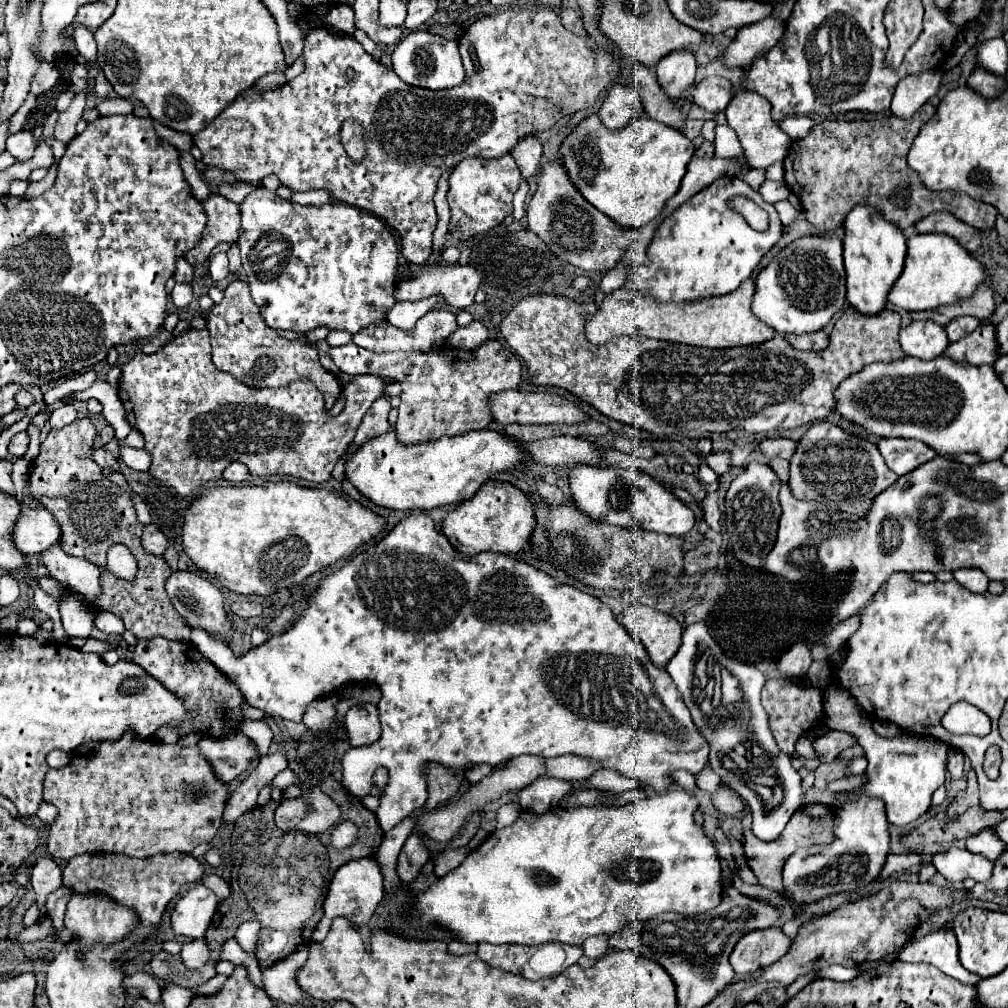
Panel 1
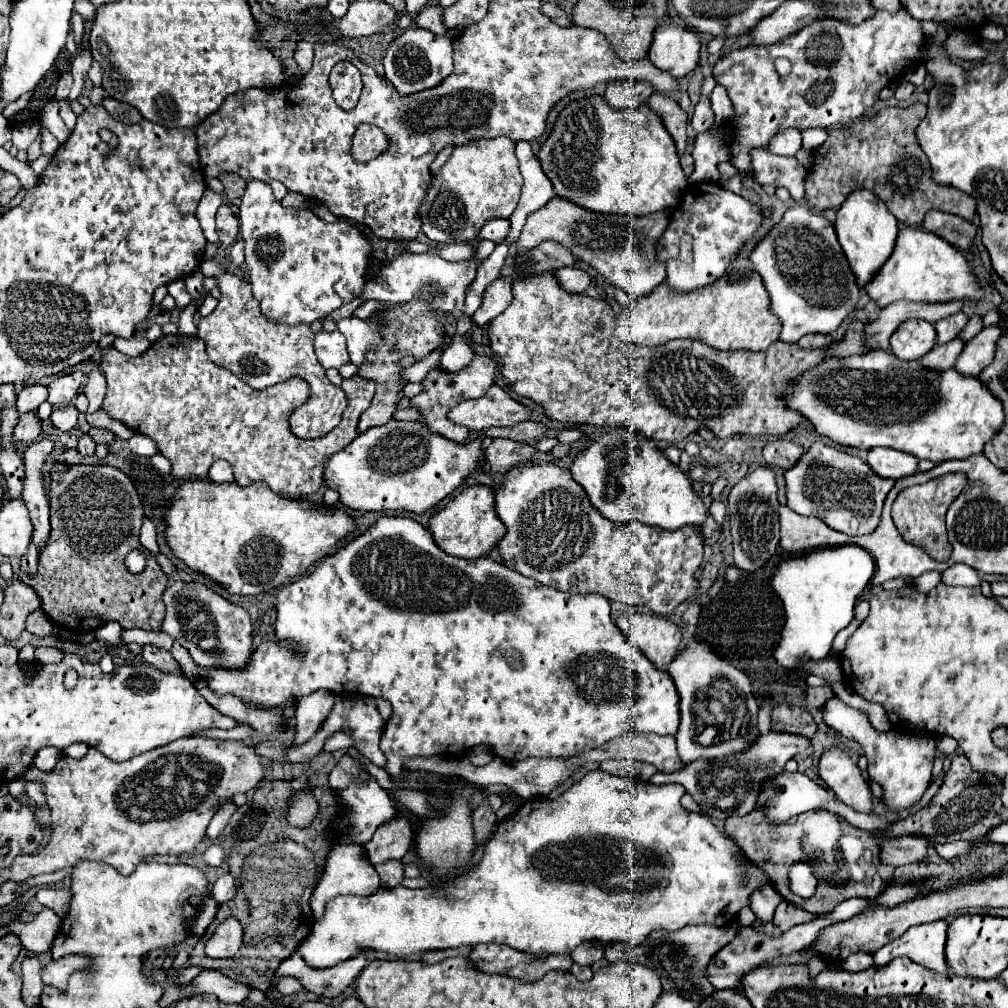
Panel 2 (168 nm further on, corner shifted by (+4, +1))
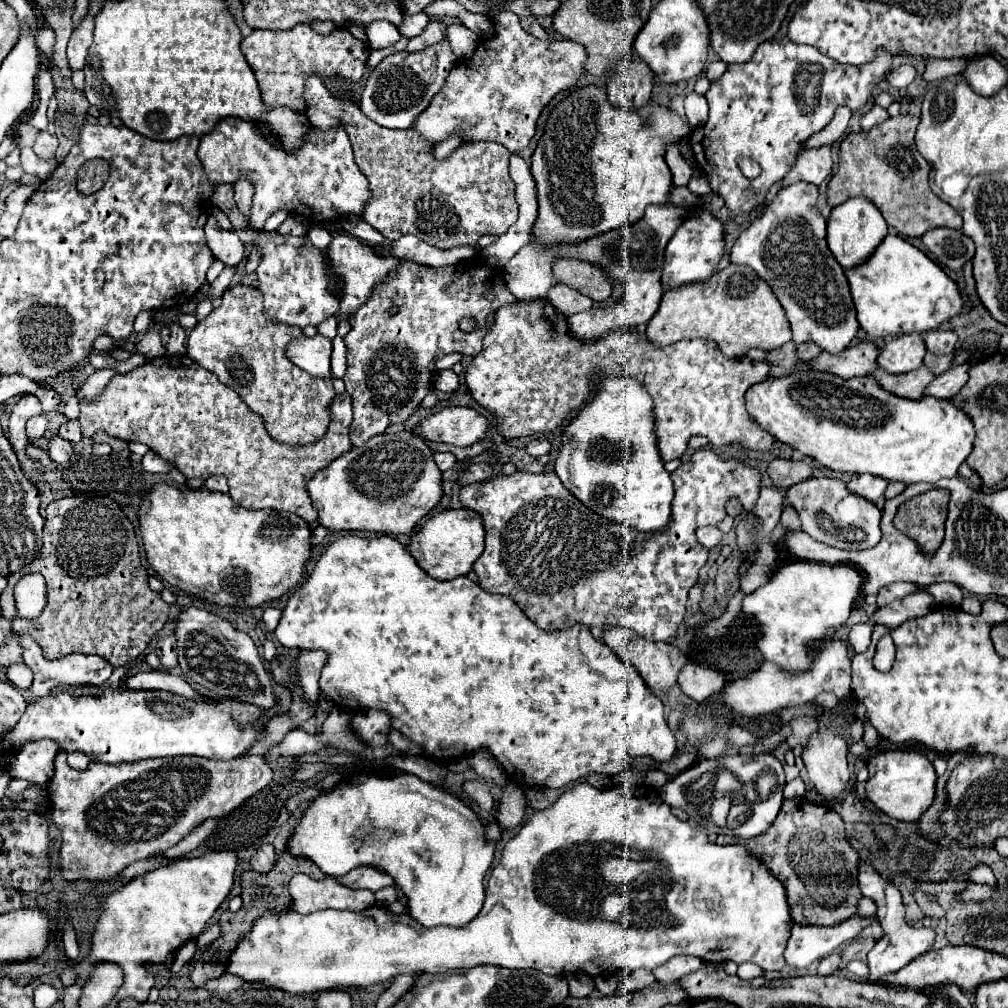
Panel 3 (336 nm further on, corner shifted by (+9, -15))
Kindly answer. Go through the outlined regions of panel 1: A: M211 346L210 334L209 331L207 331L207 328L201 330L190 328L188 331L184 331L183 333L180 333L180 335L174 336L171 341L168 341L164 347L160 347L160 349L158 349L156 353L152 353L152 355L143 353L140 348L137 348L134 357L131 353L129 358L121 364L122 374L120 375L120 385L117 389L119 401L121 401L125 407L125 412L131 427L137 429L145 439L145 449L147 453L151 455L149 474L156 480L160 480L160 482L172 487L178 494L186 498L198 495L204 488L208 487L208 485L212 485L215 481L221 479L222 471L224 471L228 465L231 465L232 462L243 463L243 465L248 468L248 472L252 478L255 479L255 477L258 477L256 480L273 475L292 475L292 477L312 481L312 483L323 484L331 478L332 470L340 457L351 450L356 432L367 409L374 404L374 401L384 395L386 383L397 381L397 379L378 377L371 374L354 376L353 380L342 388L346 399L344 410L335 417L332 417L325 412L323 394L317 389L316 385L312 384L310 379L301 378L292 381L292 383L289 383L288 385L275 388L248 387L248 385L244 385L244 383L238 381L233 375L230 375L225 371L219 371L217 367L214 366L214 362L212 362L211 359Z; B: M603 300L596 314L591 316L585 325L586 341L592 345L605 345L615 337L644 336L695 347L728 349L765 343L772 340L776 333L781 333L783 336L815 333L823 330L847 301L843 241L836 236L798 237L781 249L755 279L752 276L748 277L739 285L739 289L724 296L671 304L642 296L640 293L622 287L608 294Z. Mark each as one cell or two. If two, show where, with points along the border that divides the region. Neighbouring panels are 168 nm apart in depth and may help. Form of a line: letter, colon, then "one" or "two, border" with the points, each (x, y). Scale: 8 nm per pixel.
A: one
B: two, border (755, 279), (756, 287), (751, 300), (750, 310), (776, 332)

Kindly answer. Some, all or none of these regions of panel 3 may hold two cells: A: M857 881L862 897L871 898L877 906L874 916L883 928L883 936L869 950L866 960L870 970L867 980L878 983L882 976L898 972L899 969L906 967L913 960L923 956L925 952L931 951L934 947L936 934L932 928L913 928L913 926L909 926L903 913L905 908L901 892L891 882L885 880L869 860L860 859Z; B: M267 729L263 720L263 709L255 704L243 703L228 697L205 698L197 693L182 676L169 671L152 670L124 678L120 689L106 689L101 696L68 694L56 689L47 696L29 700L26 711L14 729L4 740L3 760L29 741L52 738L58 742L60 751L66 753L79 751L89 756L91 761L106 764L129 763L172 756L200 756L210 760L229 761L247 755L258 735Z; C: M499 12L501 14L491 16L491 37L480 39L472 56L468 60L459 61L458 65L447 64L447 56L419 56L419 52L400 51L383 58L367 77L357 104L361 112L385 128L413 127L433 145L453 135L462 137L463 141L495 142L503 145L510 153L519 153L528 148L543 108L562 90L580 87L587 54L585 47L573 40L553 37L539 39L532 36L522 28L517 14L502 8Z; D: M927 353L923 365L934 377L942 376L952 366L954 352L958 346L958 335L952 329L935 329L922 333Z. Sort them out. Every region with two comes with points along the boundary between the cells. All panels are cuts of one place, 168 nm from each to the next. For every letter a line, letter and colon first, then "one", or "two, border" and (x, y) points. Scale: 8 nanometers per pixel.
A: one
B: two, border (122, 687), (129, 690), (159, 689), (171, 691), (190, 699), (204, 698)
C: two, border (456, 65), (448, 73), (444, 85), (415, 119), (412, 124), (413, 126)
D: two, border (927, 351), (935, 354), (953, 353)

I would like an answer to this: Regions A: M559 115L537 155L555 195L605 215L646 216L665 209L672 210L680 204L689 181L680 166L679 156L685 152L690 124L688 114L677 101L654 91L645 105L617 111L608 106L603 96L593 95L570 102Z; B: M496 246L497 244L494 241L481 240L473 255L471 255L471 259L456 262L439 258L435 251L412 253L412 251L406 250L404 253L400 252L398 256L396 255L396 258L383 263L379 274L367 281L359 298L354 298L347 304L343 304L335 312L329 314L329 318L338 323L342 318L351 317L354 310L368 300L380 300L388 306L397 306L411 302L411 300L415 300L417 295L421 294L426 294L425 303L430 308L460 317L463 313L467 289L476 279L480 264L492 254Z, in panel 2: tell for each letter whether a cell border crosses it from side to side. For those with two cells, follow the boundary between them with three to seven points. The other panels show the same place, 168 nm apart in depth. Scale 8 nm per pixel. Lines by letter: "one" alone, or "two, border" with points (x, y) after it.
A: two, border (646, 103), (660, 117), (679, 155)
B: one

